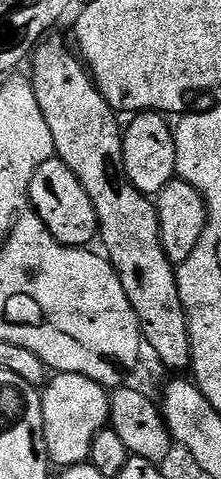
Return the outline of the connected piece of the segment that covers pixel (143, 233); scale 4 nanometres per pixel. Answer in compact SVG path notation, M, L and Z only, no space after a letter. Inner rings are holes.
M47 39L36 48L29 72L31 86L35 88L37 103L45 115L45 123L49 123L49 131L53 131L55 152L60 161L64 161L77 175L81 187L89 195L99 219L99 237L103 241L102 248L117 275L125 287L125 295L129 295L129 303L133 303L133 311L137 311L137 319L143 328L143 340L149 342L167 371L173 369L191 369L191 336L187 312L181 303L179 279L173 262L165 255L165 247L161 243L161 227L156 202L148 194L137 191L125 172L123 162L123 129L120 118L114 109L101 95L86 65L77 56L76 50L63 41Z

